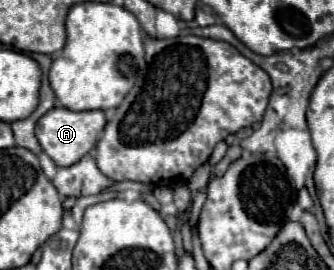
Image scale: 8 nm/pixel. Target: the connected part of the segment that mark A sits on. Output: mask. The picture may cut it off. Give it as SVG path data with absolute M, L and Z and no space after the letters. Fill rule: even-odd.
M63 106L51 108L47 114L43 114L37 122L37 138L41 148L51 156L51 160L57 166L71 166L79 162L85 154L91 152L91 148L97 144L101 130L105 126L105 114L103 110L95 112L71 112Z

